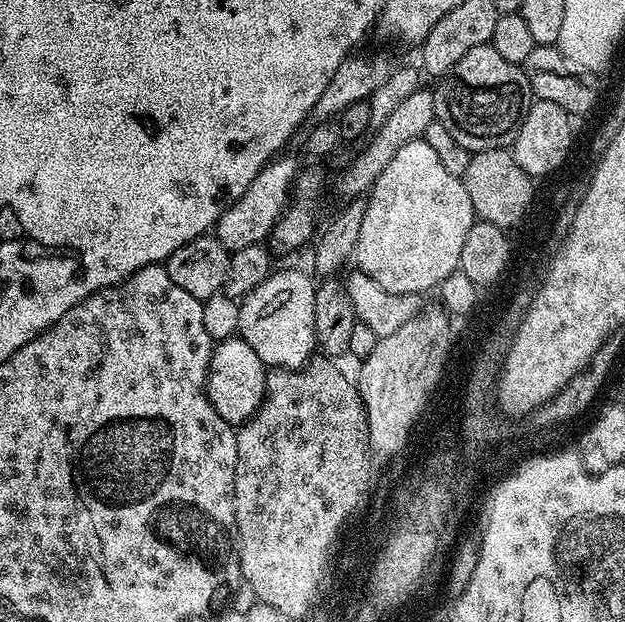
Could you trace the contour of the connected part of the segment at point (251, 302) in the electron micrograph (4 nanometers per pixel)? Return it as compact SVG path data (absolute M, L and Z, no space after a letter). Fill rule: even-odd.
M274 270L263 282L256 287L250 295L240 300L238 309L239 337L259 353L265 362L266 368L303 367L310 359L314 358L318 350L315 335L315 293L317 292L314 280L309 280L301 271Z

